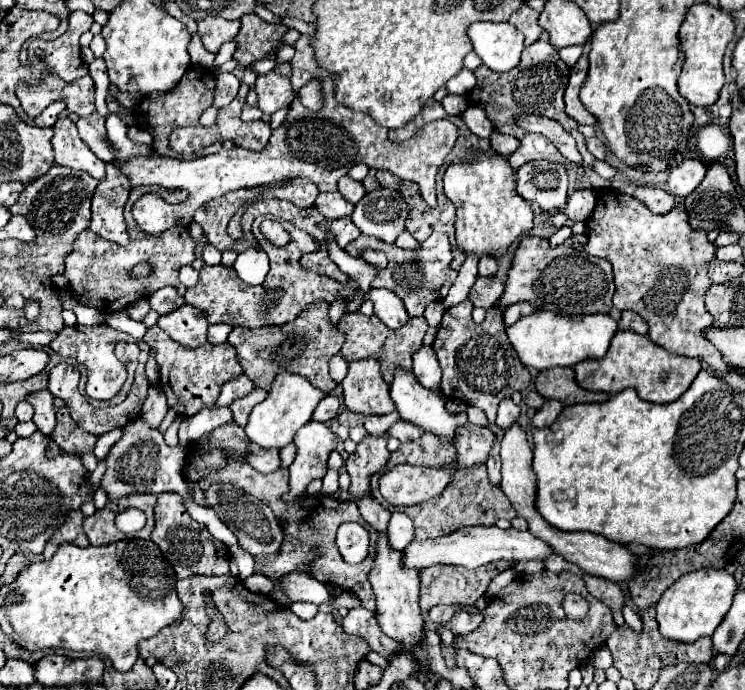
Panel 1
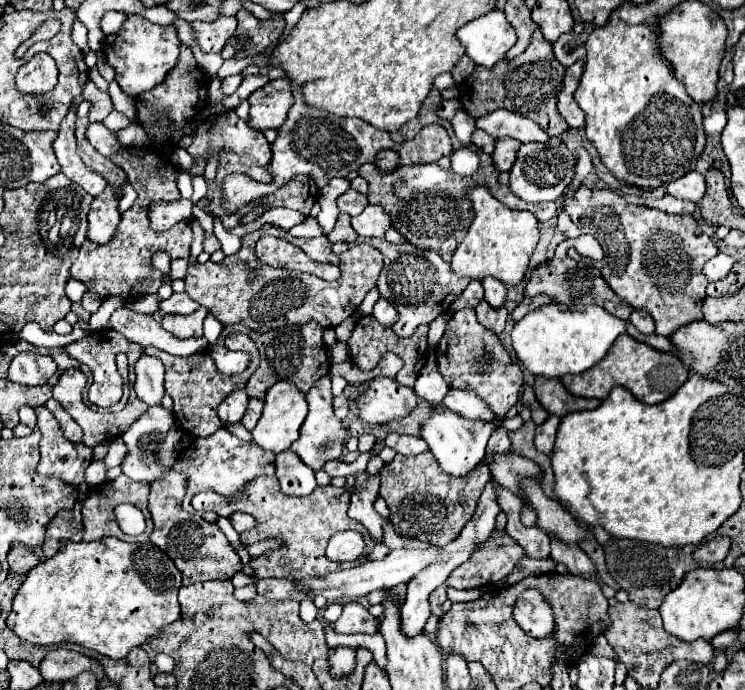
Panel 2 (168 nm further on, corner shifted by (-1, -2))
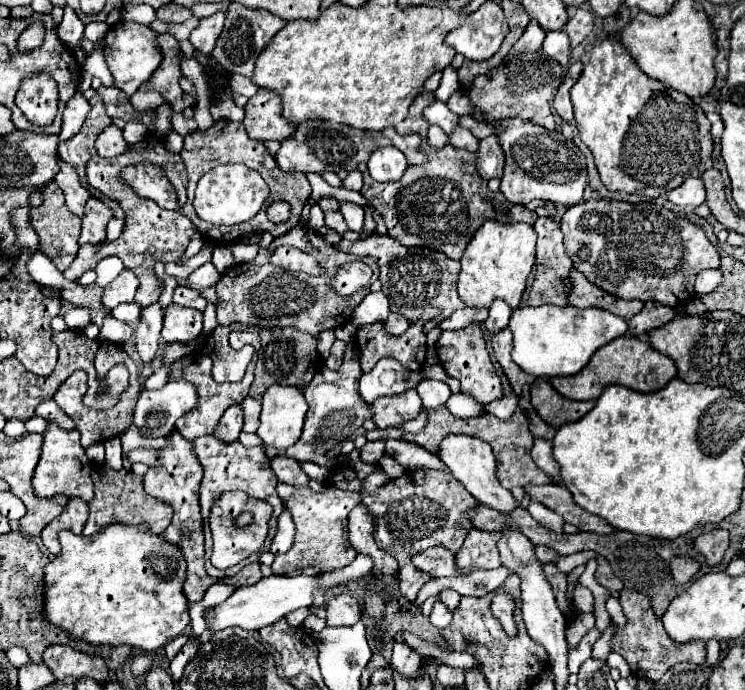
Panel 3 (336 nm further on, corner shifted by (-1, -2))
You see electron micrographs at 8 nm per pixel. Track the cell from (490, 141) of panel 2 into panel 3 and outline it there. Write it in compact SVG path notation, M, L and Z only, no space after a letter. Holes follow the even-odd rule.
M455 127L451 133L449 133L449 143L455 147L455 149L465 149L465 151L477 151L477 137L473 137L467 129L461 129L461 127Z

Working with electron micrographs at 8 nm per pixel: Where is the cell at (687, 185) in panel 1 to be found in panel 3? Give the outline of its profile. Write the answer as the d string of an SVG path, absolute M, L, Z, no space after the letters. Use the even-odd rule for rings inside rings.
M687 179L687 181L683 181L683 185L669 191L667 199L671 203L675 203L677 207L695 209L701 203L705 203L705 187L703 187L701 179Z

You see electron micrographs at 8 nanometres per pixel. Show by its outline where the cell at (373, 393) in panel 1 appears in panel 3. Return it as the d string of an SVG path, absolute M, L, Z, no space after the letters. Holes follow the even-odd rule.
M409 389L401 395L391 395L391 397L381 397L377 403L373 403L373 421L377 423L379 429L387 427L399 427L405 421L411 421L419 415L421 411L421 399L415 389Z

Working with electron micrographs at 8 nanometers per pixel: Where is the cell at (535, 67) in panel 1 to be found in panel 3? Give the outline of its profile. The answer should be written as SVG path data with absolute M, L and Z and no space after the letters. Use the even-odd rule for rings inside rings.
M531 19L523 35L519 37L519 41L511 47L511 51L503 59L501 67L489 69L485 75L479 75L473 81L471 89L467 89L467 95L471 103L481 111L473 115L477 121L485 121L485 117L487 121L521 117L525 121L543 125L545 129L555 129L551 99L563 81L563 75L561 75L563 67L545 55L541 47L543 39L545 39L545 31L539 27L537 21Z

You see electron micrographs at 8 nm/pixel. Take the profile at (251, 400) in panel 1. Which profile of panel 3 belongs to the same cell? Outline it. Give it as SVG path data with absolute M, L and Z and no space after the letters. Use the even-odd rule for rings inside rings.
M247 397L243 403L243 413L245 413L245 425L243 425L243 431L245 433L255 433L257 427L259 427L259 413L261 413L261 401L253 399L253 397Z

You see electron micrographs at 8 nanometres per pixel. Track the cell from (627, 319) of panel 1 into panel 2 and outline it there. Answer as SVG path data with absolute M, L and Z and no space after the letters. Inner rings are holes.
M633 311L629 321L637 327L637 331L645 333L645 335L651 335L655 331L653 327L653 319L649 319L649 315L645 315L645 311Z

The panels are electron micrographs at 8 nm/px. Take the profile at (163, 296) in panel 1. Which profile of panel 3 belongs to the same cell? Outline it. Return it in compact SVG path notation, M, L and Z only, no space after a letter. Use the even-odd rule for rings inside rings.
M177 287L175 289L175 295L173 295L173 303L175 305L183 305L183 307L193 307L193 309L197 309L197 311L205 311L205 307L207 307L207 301L195 291L195 289L191 289L191 287Z

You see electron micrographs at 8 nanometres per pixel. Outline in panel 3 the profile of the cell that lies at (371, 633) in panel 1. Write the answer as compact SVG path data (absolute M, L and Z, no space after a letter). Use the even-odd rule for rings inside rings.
M339 593L339 595L329 597L325 611L327 611L327 625L329 627L353 625L361 619L359 601L349 593Z

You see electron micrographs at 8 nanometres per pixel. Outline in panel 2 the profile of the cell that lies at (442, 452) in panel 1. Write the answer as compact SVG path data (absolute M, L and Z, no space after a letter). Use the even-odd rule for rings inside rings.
M431 451L411 457L395 455L395 459L391 463L385 463L381 469L379 495L387 501L391 509L389 521L401 535L417 537L427 543L447 545L473 517L489 475L491 471L483 463L463 477L447 475Z

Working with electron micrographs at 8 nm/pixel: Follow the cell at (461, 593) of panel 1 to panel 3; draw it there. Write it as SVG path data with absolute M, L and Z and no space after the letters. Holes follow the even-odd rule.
M471 529L465 537L463 547L457 553L457 567L463 575L477 569L497 569L501 567L497 539L499 531L479 531Z

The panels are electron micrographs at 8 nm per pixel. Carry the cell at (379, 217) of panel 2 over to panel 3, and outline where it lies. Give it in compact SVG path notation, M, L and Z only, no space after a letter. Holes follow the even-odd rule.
M343 201L343 203L339 203L341 205L341 213L343 213L343 217L345 217L345 221L347 221L347 225L349 225L349 229L353 229L353 231L361 231L361 227L363 227L363 217L365 217L365 211L359 207L359 205L355 205L355 203L349 203L349 201Z

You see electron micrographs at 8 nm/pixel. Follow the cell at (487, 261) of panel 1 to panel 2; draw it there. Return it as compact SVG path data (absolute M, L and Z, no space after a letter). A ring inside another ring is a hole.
M485 277L483 279L483 287L485 287L485 299L489 301L489 305L493 307L501 307L505 303L505 295L507 295L507 289L505 285L495 279L495 277Z

